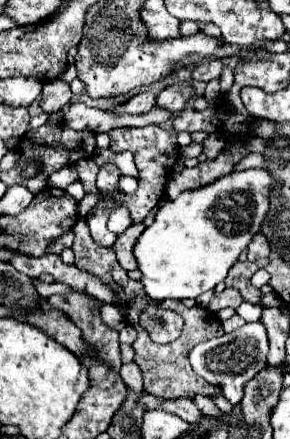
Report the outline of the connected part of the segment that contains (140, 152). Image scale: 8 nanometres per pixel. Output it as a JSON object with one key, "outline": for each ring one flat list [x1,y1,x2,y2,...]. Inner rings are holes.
{"outline":[[145,126,145,128,113,128,109,132,111,138,111,150,131,150,135,156,135,164,139,168,139,188,133,196,125,196,125,204,131,212,133,224,139,224,145,220,149,210,157,206,157,202,165,194,165,182,171,174,171,166,179,158,179,146,177,146,177,132,175,130,163,130,159,126]]}

